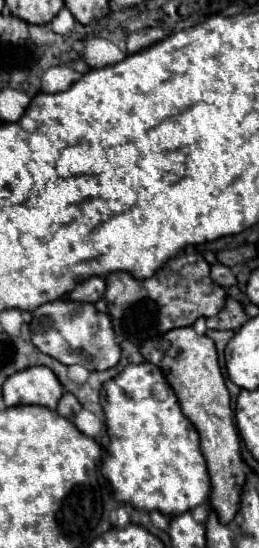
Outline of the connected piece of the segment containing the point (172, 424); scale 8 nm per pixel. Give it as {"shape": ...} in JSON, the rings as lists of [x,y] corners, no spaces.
{"shape":[[[151,362],[129,364],[117,378],[103,384],[100,404],[107,420],[107,434],[111,438],[109,448],[105,450],[105,458],[101,462],[101,474],[111,484],[113,496],[119,502],[131,504],[145,512],[159,510],[167,516],[189,512],[199,504],[207,502],[211,492],[211,480],[205,456],[201,454],[201,444],[197,438],[199,434],[193,424],[183,416],[173,388],[167,384],[163,372],[157,366],[153,366]]]}

